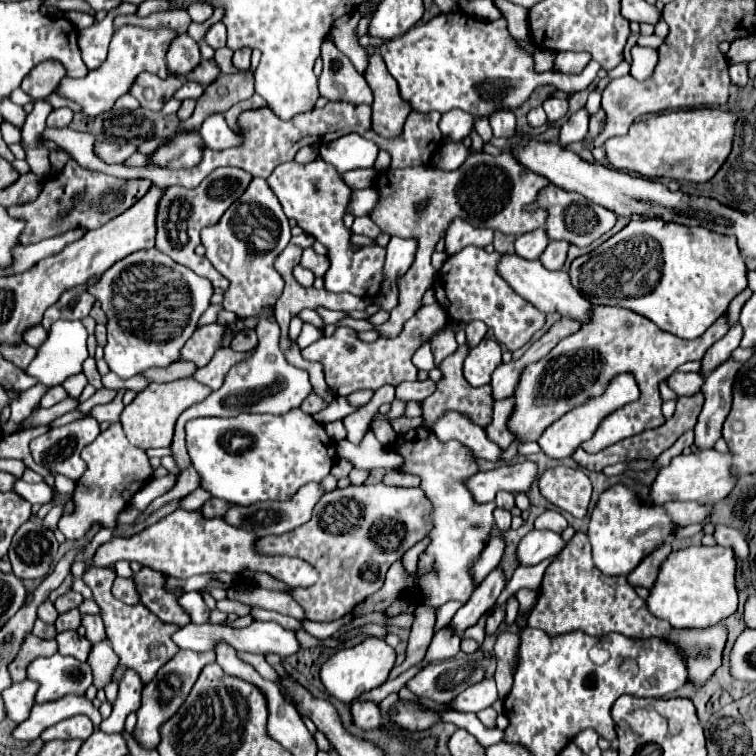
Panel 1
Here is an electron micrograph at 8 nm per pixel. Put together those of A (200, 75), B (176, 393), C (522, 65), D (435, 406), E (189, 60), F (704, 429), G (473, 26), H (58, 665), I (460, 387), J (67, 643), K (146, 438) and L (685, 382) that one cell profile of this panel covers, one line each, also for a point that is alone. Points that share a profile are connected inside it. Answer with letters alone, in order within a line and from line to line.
A
B K
C G
D I
E
F
H
J
L

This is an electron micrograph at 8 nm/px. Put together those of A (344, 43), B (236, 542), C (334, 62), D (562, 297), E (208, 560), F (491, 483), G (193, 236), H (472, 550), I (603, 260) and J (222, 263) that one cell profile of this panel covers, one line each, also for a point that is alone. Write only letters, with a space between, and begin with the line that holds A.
A
B E
C
D
F
G
H
I
J

